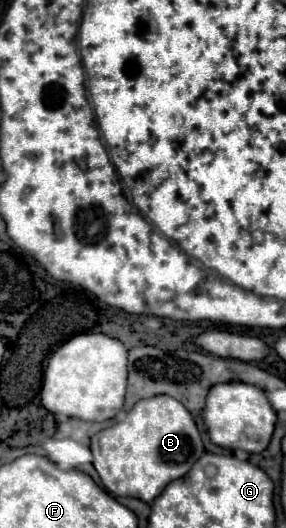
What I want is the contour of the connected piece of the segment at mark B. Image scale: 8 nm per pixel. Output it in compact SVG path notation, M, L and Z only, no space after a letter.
M154 396L138 400L122 422L98 432L92 438L90 450L94 454L94 468L112 496L130 496L152 502L168 482L182 478L194 462L204 454L200 432L190 412L172 396Z

